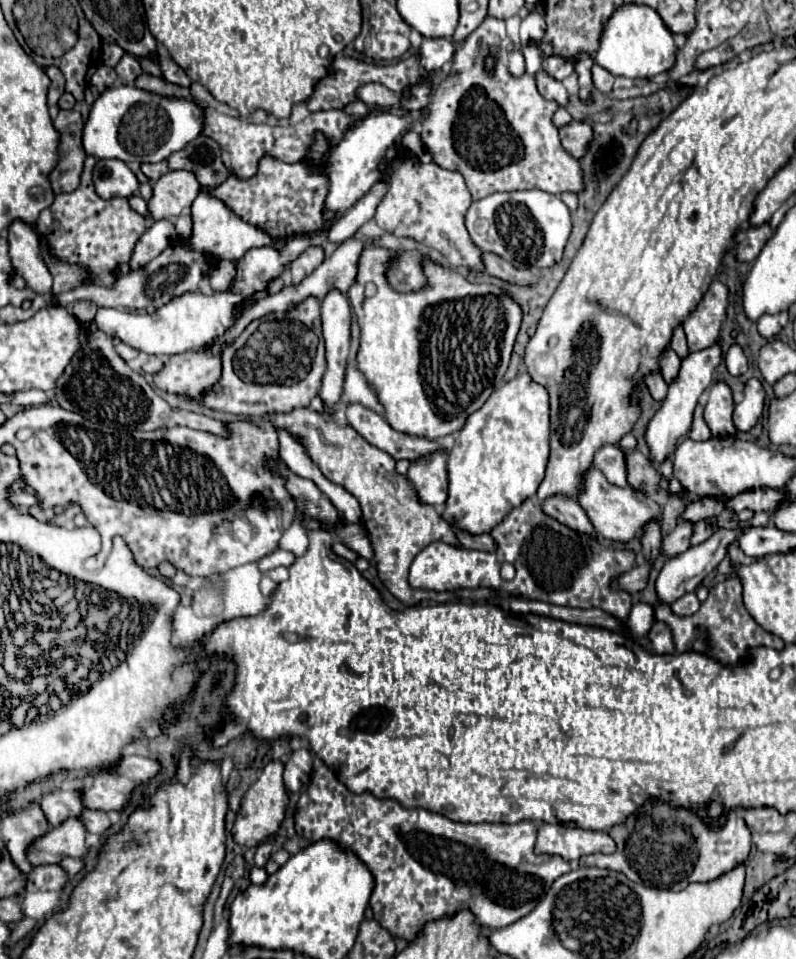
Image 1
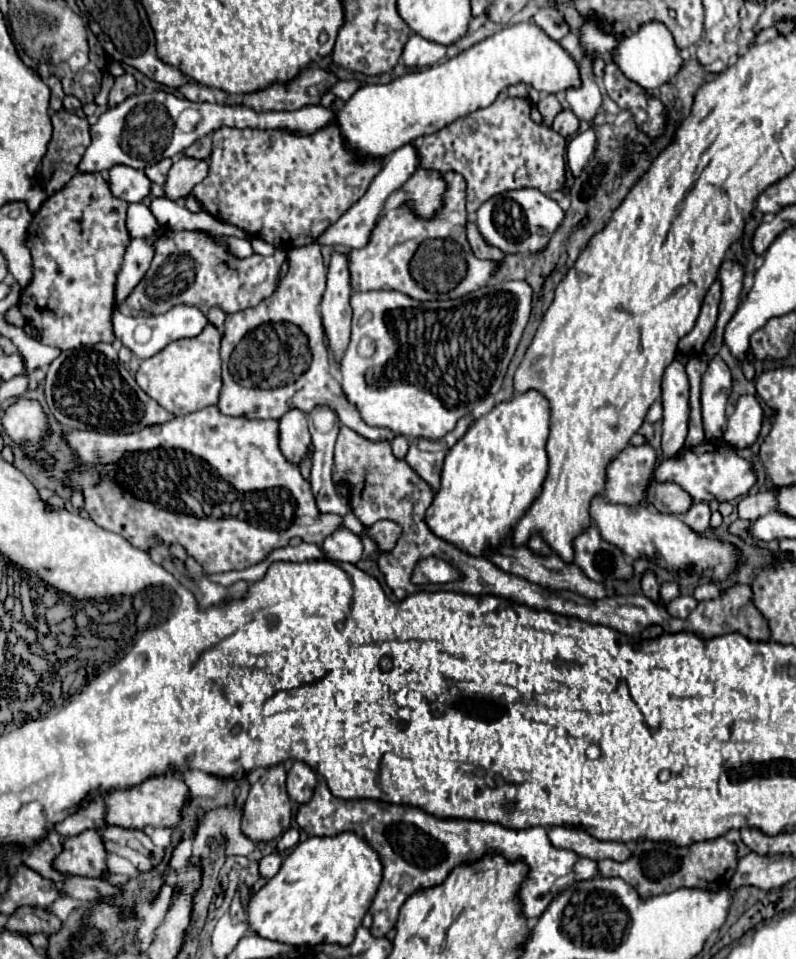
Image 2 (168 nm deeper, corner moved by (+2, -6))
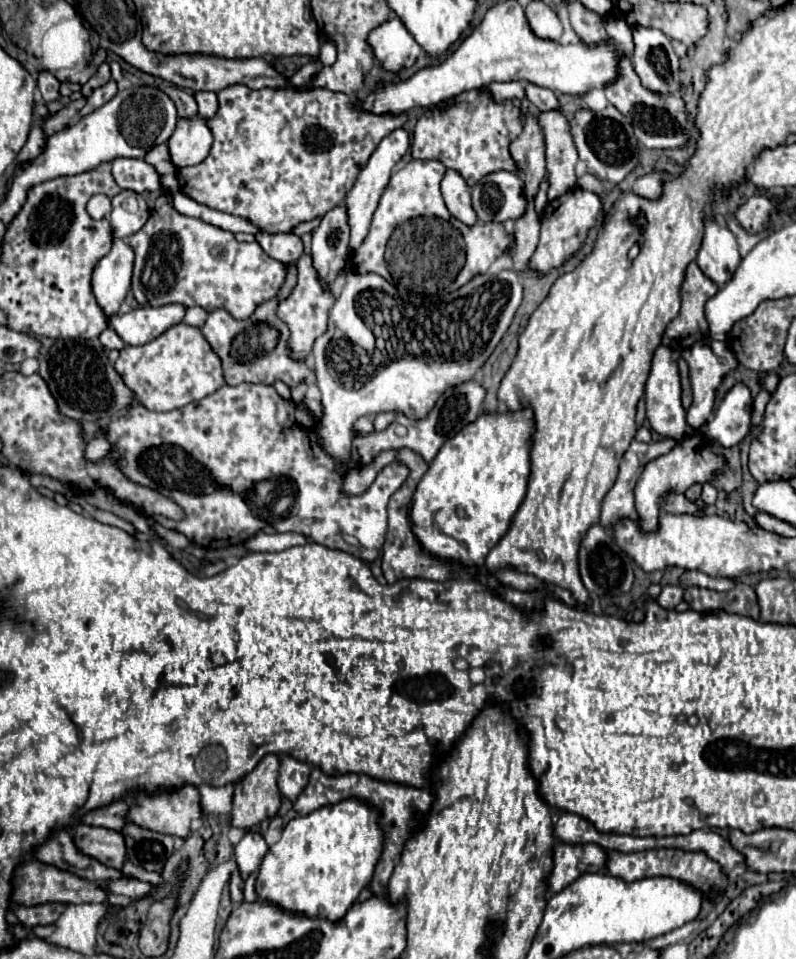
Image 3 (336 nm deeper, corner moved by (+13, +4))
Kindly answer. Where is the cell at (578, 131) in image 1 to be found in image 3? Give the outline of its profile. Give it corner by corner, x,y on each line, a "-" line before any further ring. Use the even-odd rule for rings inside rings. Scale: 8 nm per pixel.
526,85
526,97
528,101
540,109
540,111
550,111
550,109
558,109
558,99
554,95
554,91
546,89
546,87
538,87
538,85

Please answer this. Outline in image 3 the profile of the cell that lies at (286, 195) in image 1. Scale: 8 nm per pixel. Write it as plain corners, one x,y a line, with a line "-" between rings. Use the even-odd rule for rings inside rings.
230,85
218,93
218,101
218,113
208,119
214,133
210,155
198,165
178,169
180,191
212,209
240,215
266,233
288,233
298,223
322,217
344,201
382,137
402,127
408,119
408,113
398,113
398,117
362,113
362,109
354,109
356,97
314,87
250,89
246,85

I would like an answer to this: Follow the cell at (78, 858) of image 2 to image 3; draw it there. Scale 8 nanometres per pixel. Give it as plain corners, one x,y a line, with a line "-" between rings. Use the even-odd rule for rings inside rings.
78,823
74,841
82,853
102,861
108,867
122,869
126,861
126,843
120,831
110,831
110,829

